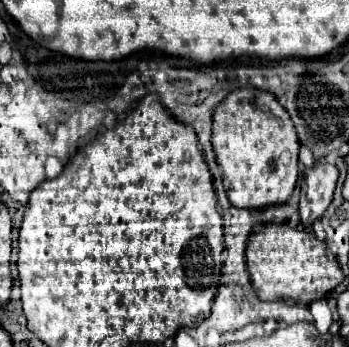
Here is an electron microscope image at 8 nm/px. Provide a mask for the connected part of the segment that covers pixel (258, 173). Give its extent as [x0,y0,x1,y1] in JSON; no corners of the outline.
[212,89,298,209]

